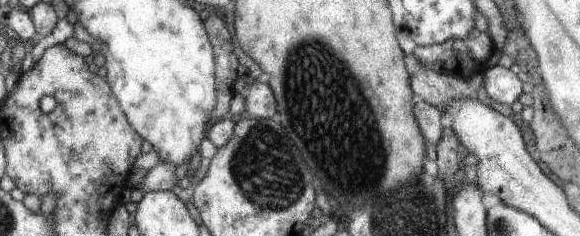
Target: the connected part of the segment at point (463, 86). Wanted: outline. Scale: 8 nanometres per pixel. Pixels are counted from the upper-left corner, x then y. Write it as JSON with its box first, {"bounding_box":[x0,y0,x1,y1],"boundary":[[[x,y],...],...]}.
{"bounding_box":[411,62,480,110],"boundary":[[[417,62],[417,70],[411,78],[412,92],[422,101],[442,110],[454,99],[474,99],[480,82],[474,84],[459,78],[438,74]]]}

